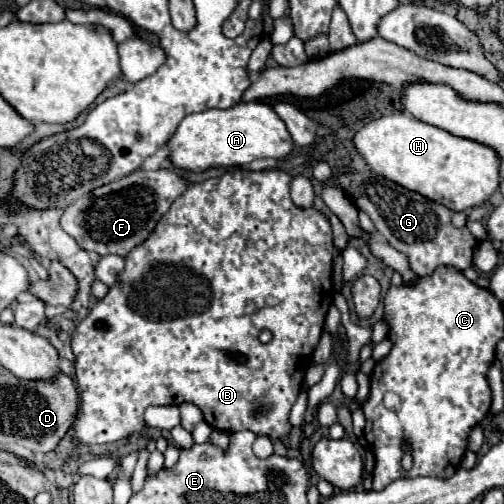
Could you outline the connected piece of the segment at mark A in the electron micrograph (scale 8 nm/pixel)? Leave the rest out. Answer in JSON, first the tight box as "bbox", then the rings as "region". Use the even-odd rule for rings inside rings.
{"bbox":[167,102,293,172],"region":[[[241,102],[231,108],[211,108],[185,116],[171,140],[167,140],[169,160],[175,168],[187,172],[207,172],[215,166],[241,166],[257,158],[285,158],[293,140],[285,122],[263,102]]]}

